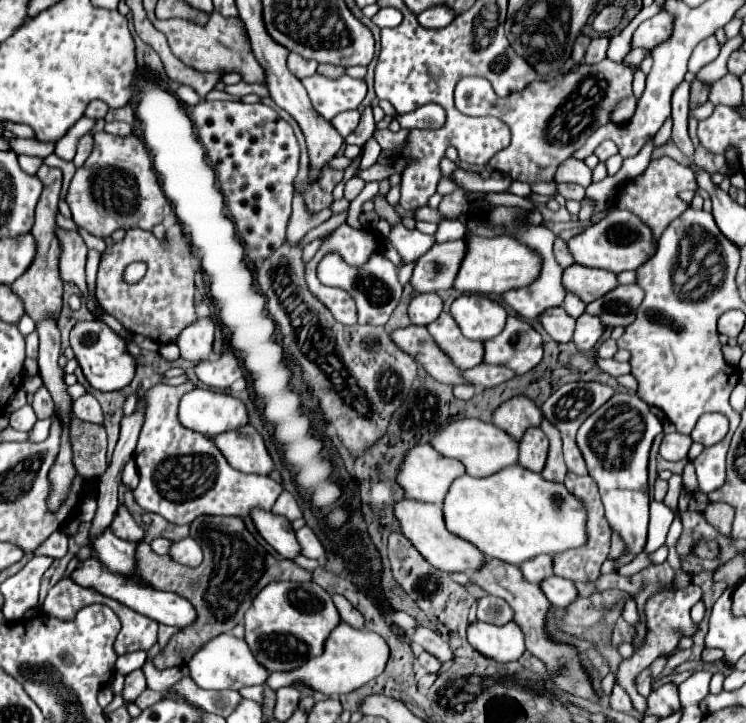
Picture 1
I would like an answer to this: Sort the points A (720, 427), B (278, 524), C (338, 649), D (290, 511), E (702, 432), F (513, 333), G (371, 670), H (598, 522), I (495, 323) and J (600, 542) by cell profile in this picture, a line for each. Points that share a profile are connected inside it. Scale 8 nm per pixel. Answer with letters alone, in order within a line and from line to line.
A E
B
C G
D
F
H J
I

